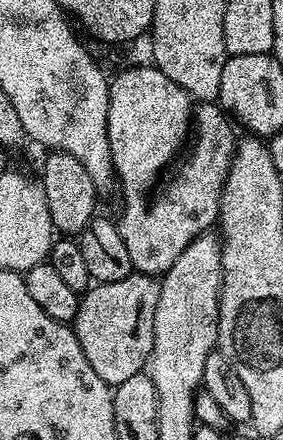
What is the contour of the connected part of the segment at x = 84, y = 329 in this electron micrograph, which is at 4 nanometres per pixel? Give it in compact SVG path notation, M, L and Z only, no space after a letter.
M133 271L116 283L94 284L80 294L77 318L71 322L71 328L79 339L79 347L83 347L83 355L87 355L87 363L91 363L95 375L99 375L103 383L115 387L131 379L131 375L139 375L148 366L155 343L155 307L159 307L160 290L161 283L158 278Z

